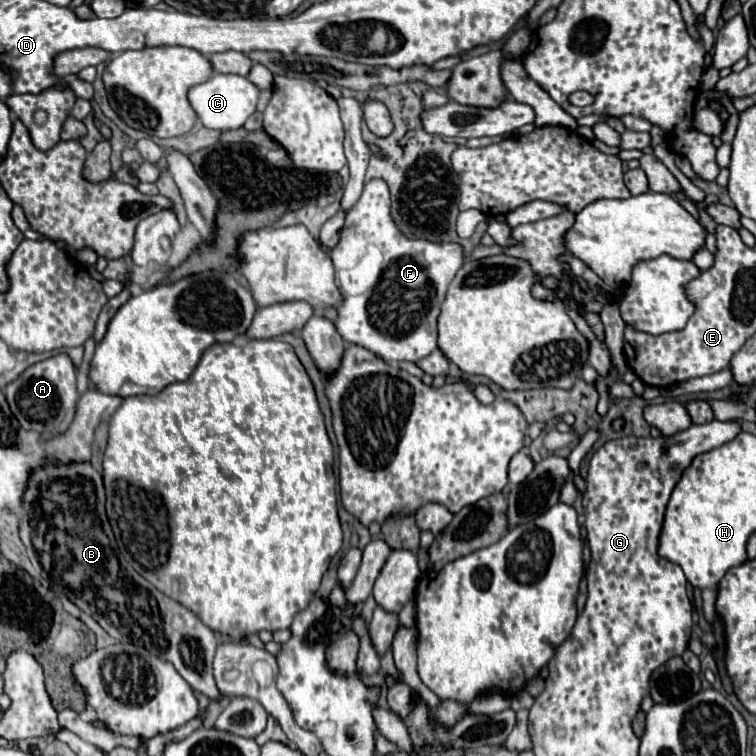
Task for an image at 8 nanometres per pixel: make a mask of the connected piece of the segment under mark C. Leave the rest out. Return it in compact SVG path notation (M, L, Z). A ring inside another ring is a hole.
M215 72L207 82L197 84L189 90L189 104L195 110L199 122L211 130L237 130L257 108L259 90L243 76L237 74L219 74Z

